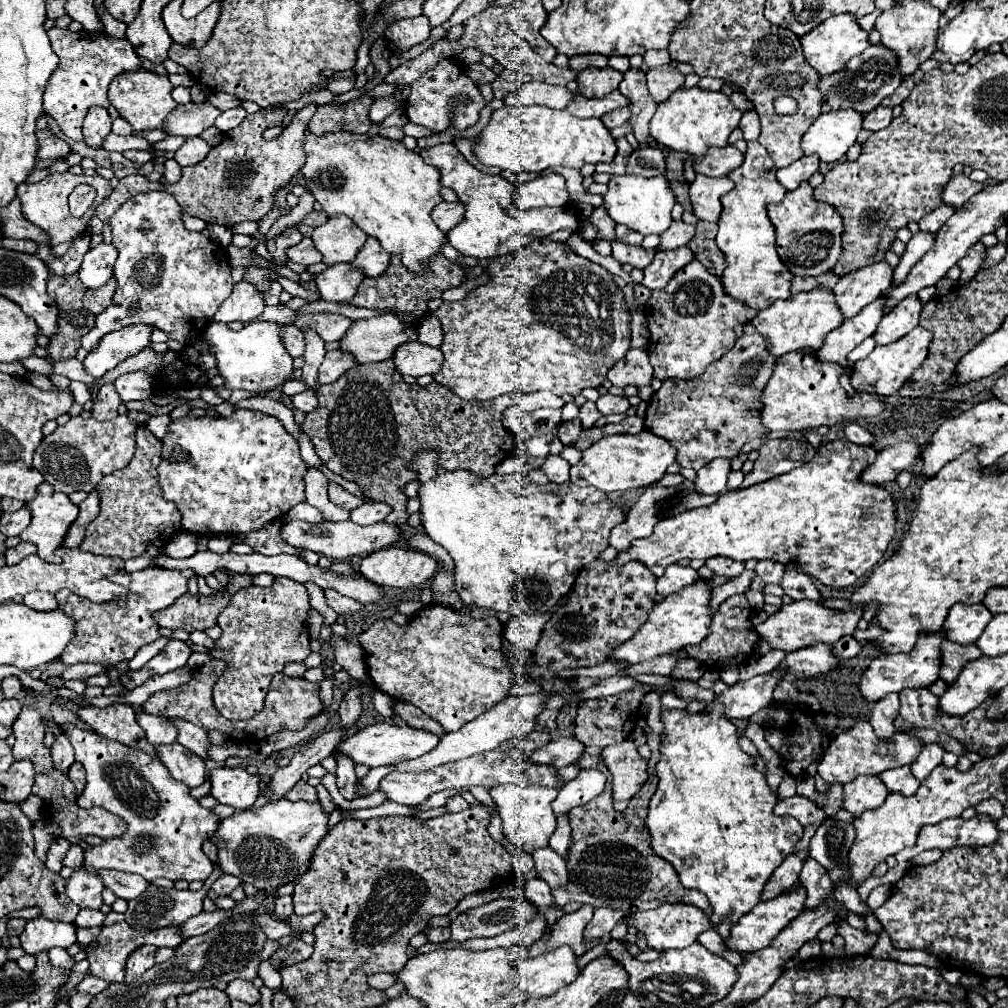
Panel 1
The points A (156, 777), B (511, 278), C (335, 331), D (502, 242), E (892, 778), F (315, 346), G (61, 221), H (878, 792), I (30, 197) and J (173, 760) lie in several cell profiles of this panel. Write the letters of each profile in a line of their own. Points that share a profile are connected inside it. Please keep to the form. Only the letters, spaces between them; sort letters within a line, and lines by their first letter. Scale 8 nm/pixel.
A
B
C
D
E
F
G I
H
J

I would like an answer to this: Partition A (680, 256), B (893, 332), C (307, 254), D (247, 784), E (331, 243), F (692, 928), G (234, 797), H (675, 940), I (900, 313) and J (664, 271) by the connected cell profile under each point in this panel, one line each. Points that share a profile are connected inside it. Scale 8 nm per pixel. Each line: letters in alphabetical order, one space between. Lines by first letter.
A J
B I
C
D G
E
F H

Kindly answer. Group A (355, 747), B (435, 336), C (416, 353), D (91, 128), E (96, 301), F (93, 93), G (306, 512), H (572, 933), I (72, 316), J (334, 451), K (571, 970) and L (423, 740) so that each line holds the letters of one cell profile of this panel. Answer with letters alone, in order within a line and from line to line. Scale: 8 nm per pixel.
A L
B
C
D
E
F
G
H
I
J
K

